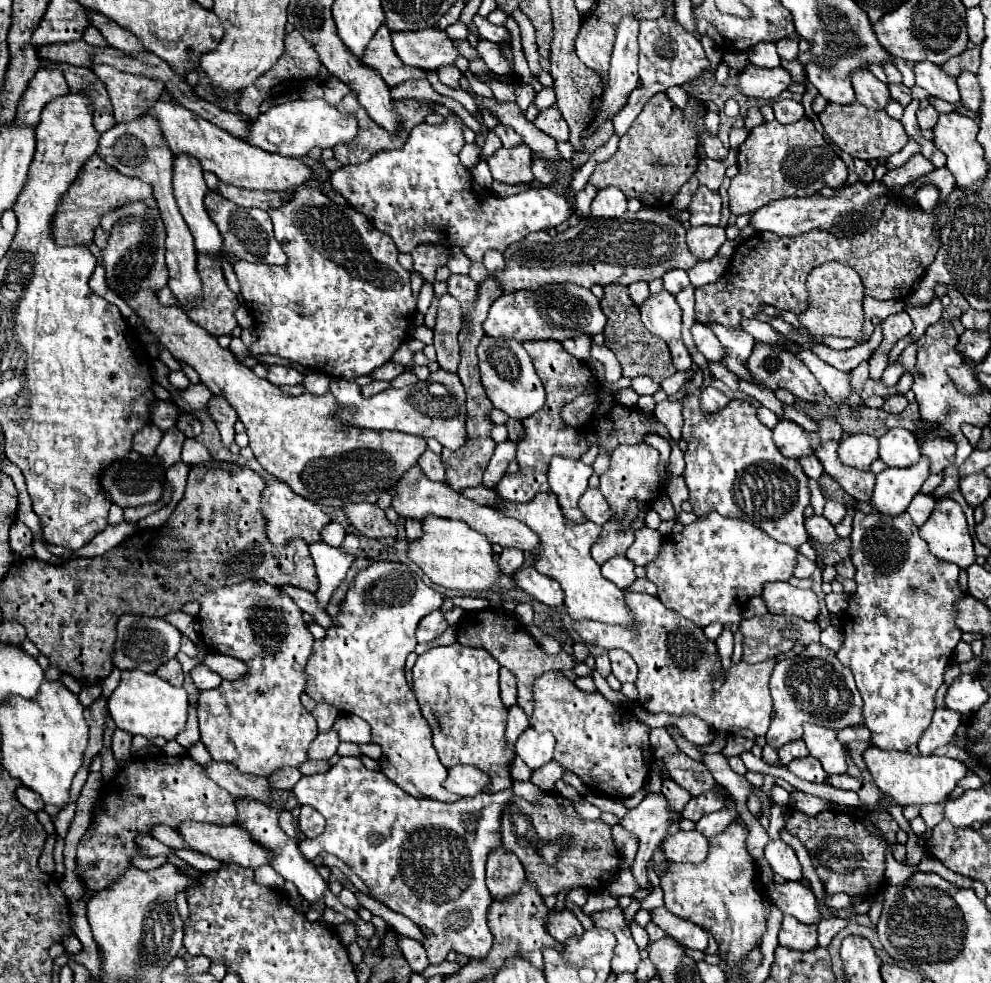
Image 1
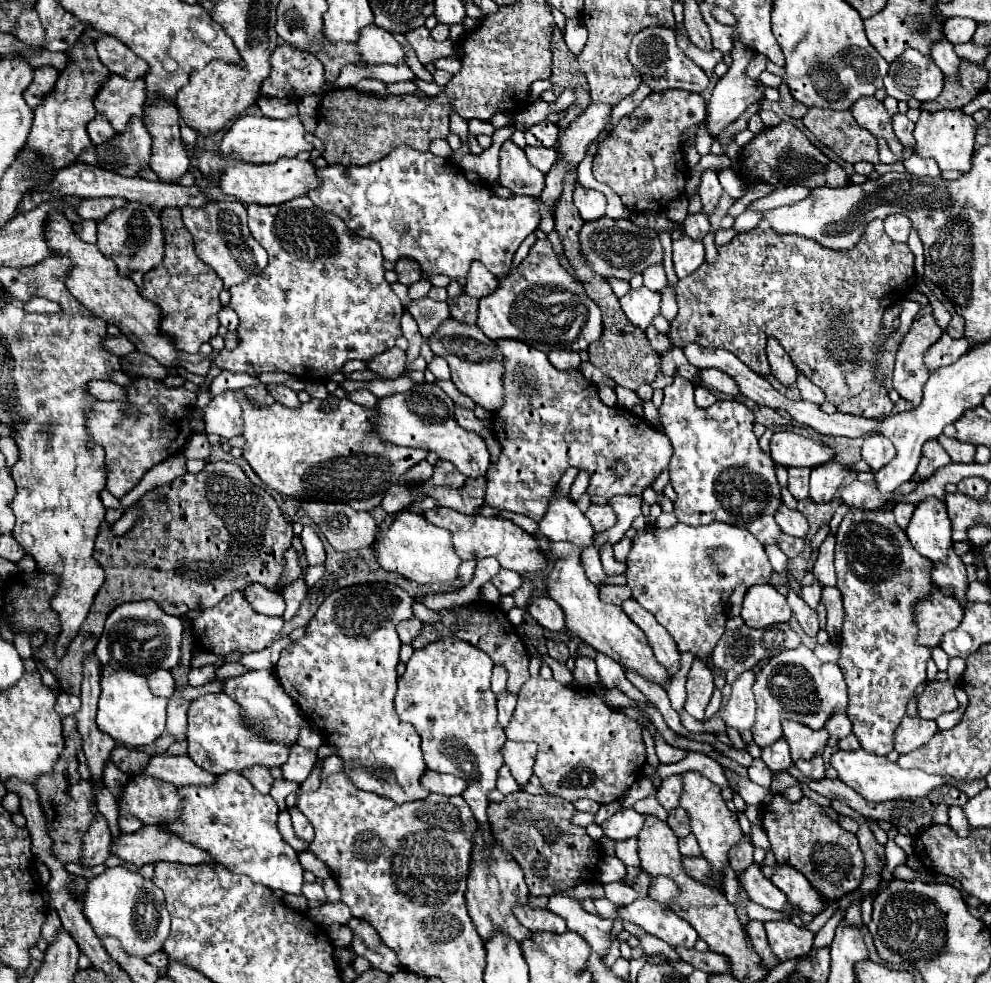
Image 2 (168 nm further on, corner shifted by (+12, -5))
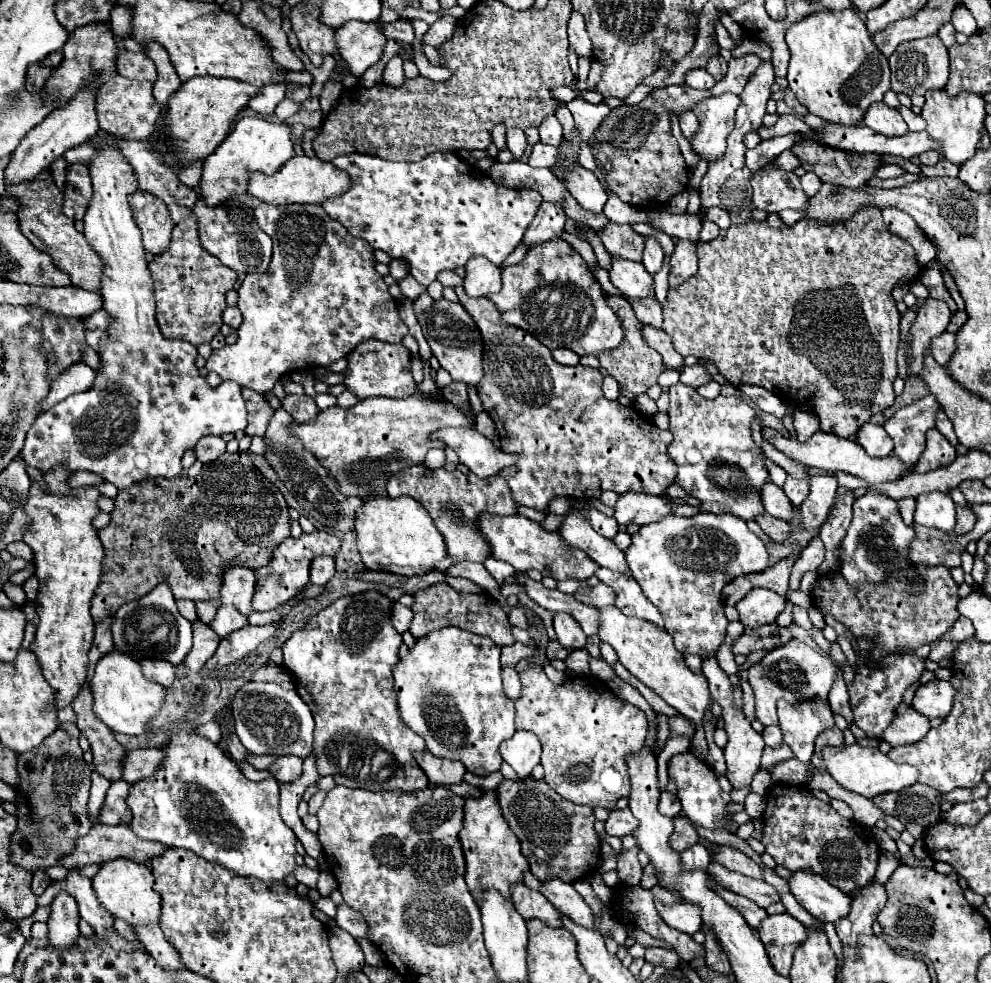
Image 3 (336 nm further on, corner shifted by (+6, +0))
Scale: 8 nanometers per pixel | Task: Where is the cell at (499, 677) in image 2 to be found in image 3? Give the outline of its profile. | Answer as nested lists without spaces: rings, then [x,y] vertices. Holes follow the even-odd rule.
[[[516,643],[516,645],[508,645],[508,647],[502,647],[502,667],[514,667],[520,659],[524,657],[532,657],[536,649],[532,649],[532,645],[524,645],[524,643]]]

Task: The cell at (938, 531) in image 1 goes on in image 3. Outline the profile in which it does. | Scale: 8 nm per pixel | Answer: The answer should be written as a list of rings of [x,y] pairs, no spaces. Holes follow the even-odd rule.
[[[924,493],[916,499],[916,511],[914,511],[914,523],[940,529],[940,531],[952,531],[956,523],[956,511],[954,501],[948,493]]]

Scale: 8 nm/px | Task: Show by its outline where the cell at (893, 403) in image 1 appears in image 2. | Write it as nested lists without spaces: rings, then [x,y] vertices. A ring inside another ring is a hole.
[[[760,220],[758,226],[748,232],[736,234],[716,250],[716,262],[704,262],[696,272],[676,284],[678,314],[668,330],[674,346],[684,348],[690,342],[698,342],[706,348],[724,348],[758,376],[768,376],[766,342],[774,338],[786,350],[798,374],[814,382],[838,412],[864,418],[882,418],[892,412],[894,404],[882,386],[878,368],[878,356],[884,344],[880,336],[888,336],[888,330],[882,326],[882,314],[894,306],[894,302],[904,300],[914,288],[916,272],[914,254],[908,244],[892,242],[884,232],[882,220],[868,222],[860,242],[850,250],[830,250],[798,234],[778,234],[766,220]]]

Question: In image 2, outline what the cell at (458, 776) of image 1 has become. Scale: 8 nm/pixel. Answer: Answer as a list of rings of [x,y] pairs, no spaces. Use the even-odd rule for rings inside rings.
[[[426,770],[420,778],[420,784],[424,788],[428,788],[430,792],[438,792],[438,794],[446,794],[446,796],[456,796],[462,794],[466,788],[466,782],[454,774],[442,774],[442,772],[434,772],[434,770]]]

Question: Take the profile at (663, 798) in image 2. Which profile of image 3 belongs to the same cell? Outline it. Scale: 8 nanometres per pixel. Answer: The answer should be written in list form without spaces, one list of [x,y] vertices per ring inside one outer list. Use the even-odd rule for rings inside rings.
[[[662,791],[658,809],[660,809],[660,813],[666,815],[666,817],[676,817],[676,815],[680,815],[682,805],[680,805],[680,799],[678,799],[676,795],[672,795],[672,793],[668,793],[668,791]]]

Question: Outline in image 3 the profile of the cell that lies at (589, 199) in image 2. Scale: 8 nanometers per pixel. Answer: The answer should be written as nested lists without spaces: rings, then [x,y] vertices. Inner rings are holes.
[[[584,167],[572,169],[572,173],[568,173],[566,177],[566,189],[584,209],[592,213],[602,213],[608,197],[592,171]]]

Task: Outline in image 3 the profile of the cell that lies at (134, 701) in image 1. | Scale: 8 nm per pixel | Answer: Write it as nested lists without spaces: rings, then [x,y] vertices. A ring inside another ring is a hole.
[[[110,651],[96,663],[96,673],[92,677],[90,689],[94,695],[94,715],[114,733],[124,735],[142,735],[148,723],[160,713],[166,699],[166,689],[154,681],[148,681],[140,663],[132,661],[120,651]]]

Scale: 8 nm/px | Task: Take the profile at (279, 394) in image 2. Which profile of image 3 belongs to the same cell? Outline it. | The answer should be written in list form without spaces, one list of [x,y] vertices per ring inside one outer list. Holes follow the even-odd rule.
[[[286,395],[282,399],[282,409],[286,409],[296,421],[312,421],[318,413],[318,407],[308,395]]]

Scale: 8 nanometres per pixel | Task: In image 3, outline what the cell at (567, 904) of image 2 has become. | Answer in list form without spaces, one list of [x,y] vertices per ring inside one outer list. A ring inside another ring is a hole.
[[[550,877],[542,885],[542,895],[562,913],[568,915],[570,921],[582,927],[596,927],[596,917],[590,909],[590,905],[584,901],[584,897],[566,881],[560,881],[556,877]]]

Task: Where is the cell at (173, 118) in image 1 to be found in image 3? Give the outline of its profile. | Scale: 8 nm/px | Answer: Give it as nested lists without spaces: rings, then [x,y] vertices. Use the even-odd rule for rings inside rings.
[[[294,155],[290,161],[286,161],[282,165],[282,169],[278,169],[272,175],[264,175],[260,171],[250,173],[248,177],[248,193],[264,203],[272,203],[272,205],[288,205],[288,203],[316,203],[320,205],[322,201],[326,201],[328,197],[340,195],[348,189],[348,175],[344,171],[340,171],[338,167],[334,167],[332,163],[324,163],[318,157],[306,157],[306,155]]]

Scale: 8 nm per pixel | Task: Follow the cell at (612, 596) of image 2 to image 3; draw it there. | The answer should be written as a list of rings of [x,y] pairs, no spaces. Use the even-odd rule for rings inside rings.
[[[596,585],[588,591],[580,591],[580,593],[574,593],[578,601],[586,603],[586,605],[592,605],[592,607],[606,607],[606,605],[614,605],[616,601],[616,591],[610,587],[610,585]]]

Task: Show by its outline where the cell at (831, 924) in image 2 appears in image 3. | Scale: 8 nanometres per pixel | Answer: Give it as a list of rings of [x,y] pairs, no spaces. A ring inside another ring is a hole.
[[[882,853],[880,855],[880,861],[878,861],[878,871],[874,875],[874,881],[884,885],[898,867],[900,867],[900,861],[892,853]]]

